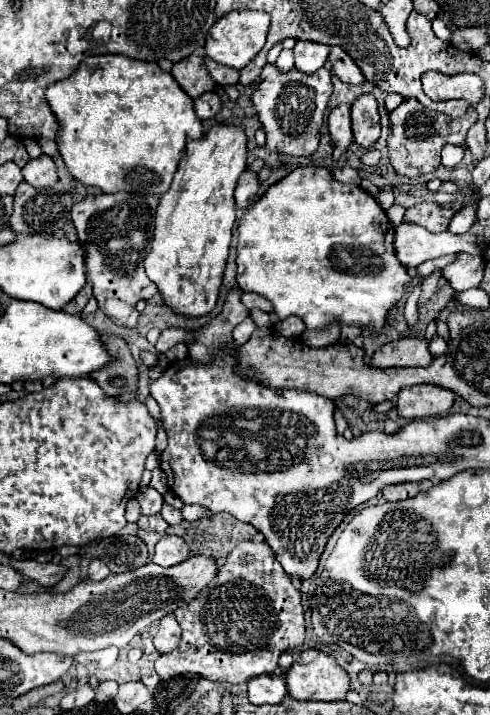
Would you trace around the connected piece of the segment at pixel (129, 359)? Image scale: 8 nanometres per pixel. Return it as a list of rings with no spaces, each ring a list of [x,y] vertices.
[[[102,333],[102,339],[106,347],[110,349],[112,355],[118,357],[116,363],[106,365],[100,371],[92,373],[92,379],[104,389],[106,395],[122,395],[122,393],[132,393],[138,389],[138,367],[136,361],[126,345],[124,339],[116,335]]]

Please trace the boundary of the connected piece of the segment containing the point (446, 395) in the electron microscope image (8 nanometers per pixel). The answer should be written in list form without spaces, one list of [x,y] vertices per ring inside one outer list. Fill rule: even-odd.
[[[438,385],[406,387],[396,397],[396,411],[406,419],[434,417],[448,411],[454,403],[454,393]]]

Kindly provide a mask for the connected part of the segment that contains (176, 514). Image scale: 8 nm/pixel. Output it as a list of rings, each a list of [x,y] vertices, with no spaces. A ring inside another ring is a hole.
[[[164,503],[164,507],[162,507],[160,515],[164,517],[164,521],[166,521],[168,525],[176,525],[176,523],[180,523],[180,521],[182,521],[182,513],[180,513],[178,509],[174,509],[174,507],[170,507],[170,505],[166,505],[166,503]]]

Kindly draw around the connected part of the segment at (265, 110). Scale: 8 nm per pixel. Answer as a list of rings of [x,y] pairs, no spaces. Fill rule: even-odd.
[[[266,63],[260,75],[260,83],[252,93],[252,105],[266,133],[266,147],[270,151],[290,157],[310,157],[320,143],[320,127],[324,125],[324,111],[332,95],[332,79],[326,67],[314,75],[302,75],[296,67],[280,71],[276,65]]]

